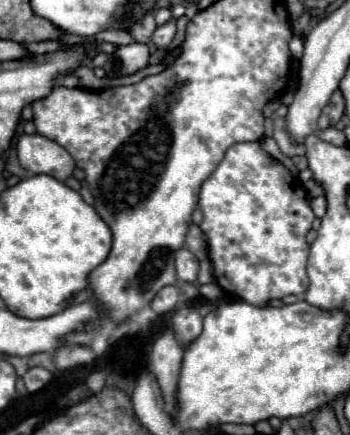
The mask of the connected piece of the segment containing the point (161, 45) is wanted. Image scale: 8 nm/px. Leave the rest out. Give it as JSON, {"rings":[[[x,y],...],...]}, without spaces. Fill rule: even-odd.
{"rings":[[[171,19],[169,23],[157,27],[155,33],[153,33],[153,37],[151,37],[153,43],[155,43],[155,47],[157,47],[157,49],[167,49],[169,43],[173,41],[173,37],[175,37],[175,31],[177,31],[177,27],[175,27],[175,19]]]}

